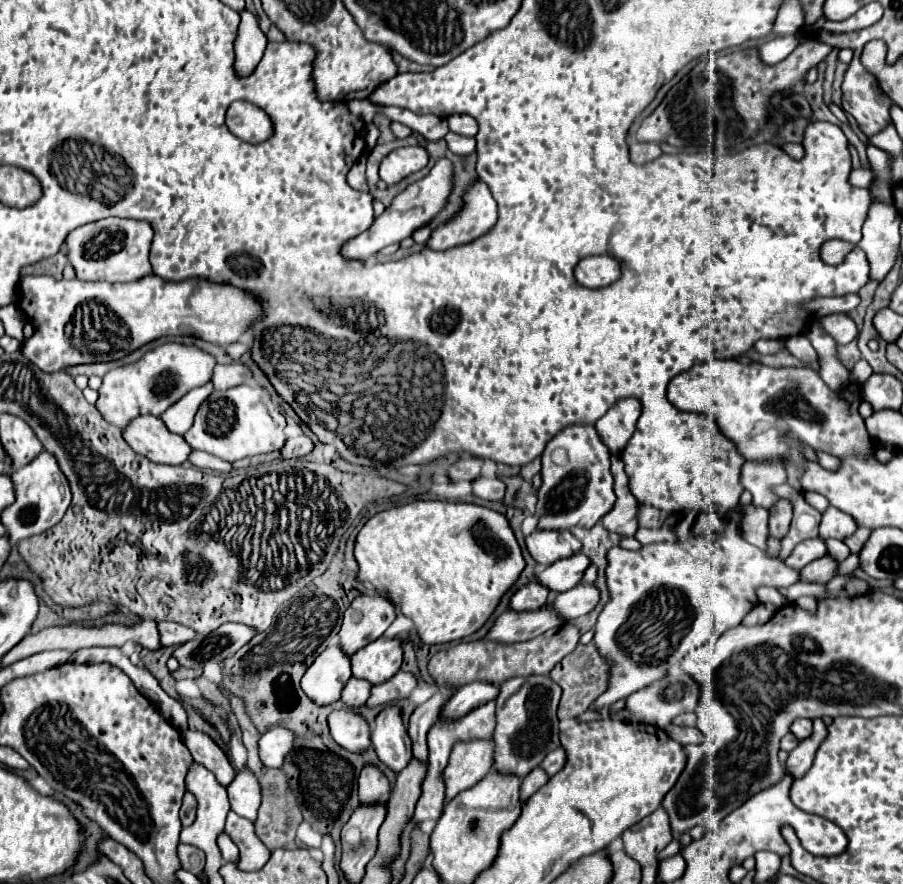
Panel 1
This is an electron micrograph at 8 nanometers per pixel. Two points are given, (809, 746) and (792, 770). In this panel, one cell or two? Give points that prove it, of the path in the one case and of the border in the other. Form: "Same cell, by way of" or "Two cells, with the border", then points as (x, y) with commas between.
Same cell, by way of (801, 767)

